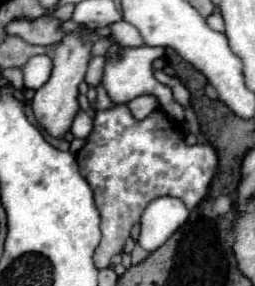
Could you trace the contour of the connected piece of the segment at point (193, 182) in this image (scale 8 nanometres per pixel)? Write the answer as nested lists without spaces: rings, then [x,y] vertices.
[[[127,105],[97,109],[93,131],[76,153],[81,175],[91,185],[101,213],[101,243],[95,249],[95,267],[111,267],[111,259],[123,253],[131,227],[141,221],[145,207],[157,197],[177,197],[187,209],[195,209],[207,195],[217,171],[217,149],[211,143],[187,145],[179,125],[161,109],[145,119],[135,119]]]

